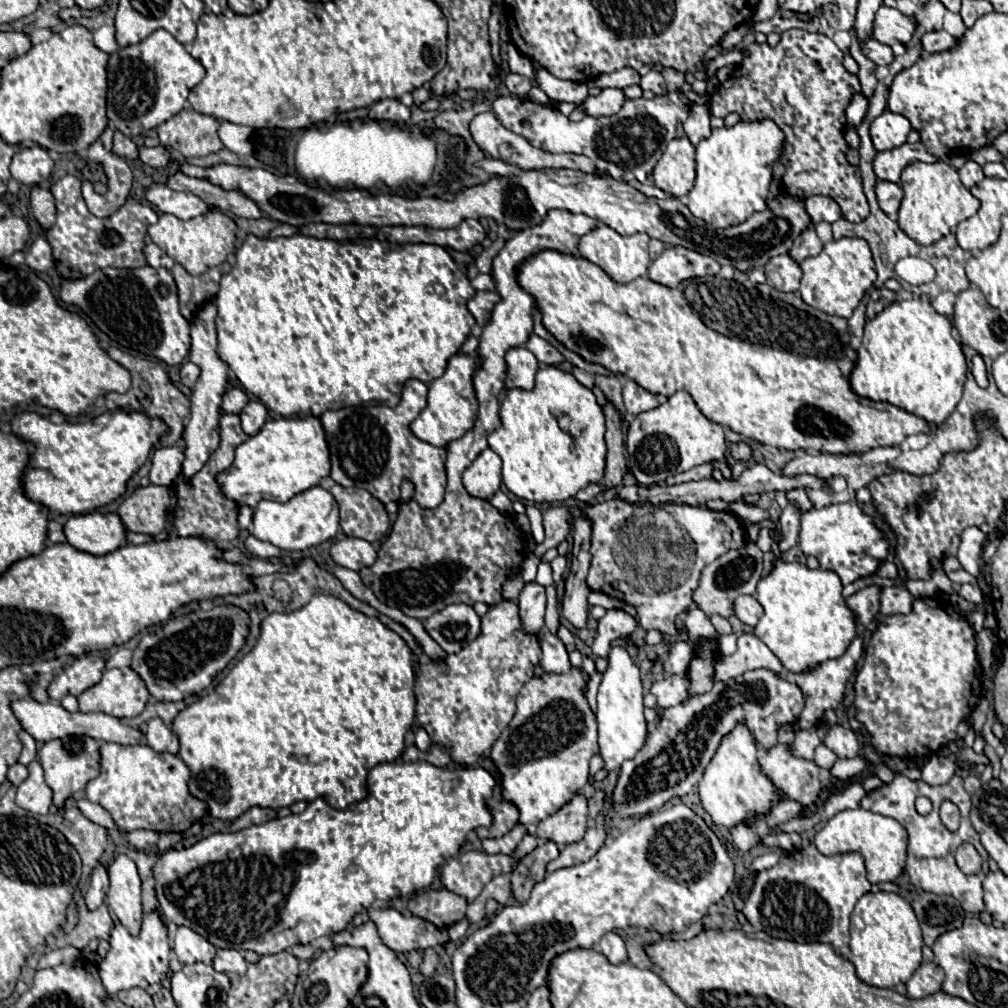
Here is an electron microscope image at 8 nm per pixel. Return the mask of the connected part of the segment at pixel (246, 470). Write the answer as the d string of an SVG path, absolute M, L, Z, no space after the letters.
M306 416L306 418L268 420L256 436L250 436L236 448L234 464L218 476L218 482L222 486L224 496L232 498L240 506L246 504L250 508L256 508L258 502L264 498L276 502L288 502L296 494L302 494L304 490L318 486L320 480L326 476L330 476L330 450L326 448L326 432L322 432L322 424L316 416Z

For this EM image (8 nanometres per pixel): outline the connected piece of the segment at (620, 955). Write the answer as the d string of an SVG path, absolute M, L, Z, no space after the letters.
M608 932L608 934L600 940L600 944L595 945L595 949L593 950L604 954L604 956L610 960L610 964L622 964L622 962L628 960L624 940L622 940L618 934L614 934L614 932Z

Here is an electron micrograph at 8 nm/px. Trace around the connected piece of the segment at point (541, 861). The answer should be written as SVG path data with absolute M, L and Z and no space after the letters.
M547 841L544 845L538 846L534 852L524 856L520 864L512 872L512 894L514 898L524 904L530 898L530 892L534 884L542 882L546 876L546 864L550 862L552 851L557 850L556 843Z

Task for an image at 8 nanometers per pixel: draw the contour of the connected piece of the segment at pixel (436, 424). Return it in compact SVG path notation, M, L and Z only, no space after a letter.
M454 354L448 360L444 376L436 378L428 390L428 406L420 412L420 416L412 422L412 432L416 438L432 444L432 446L446 446L452 440L464 436L470 428L474 428L474 420L478 416L478 398L474 392L474 374L480 370L482 360L480 356L468 354Z

